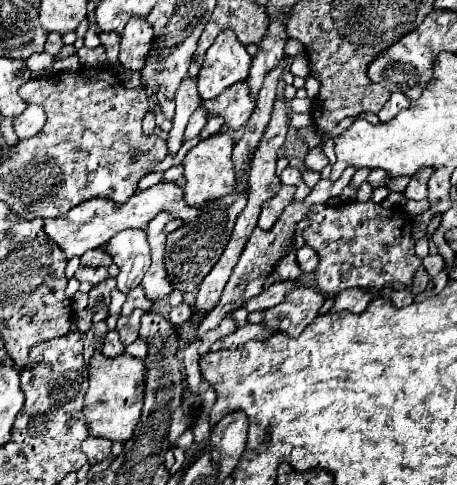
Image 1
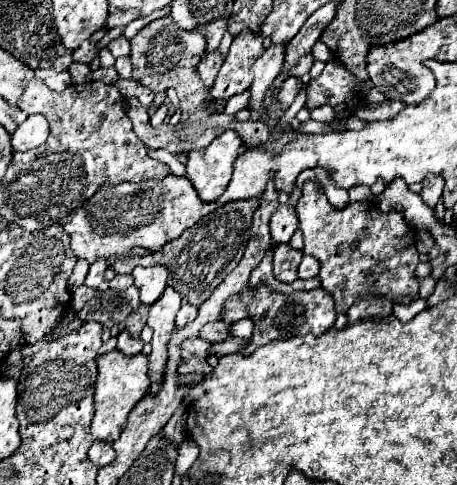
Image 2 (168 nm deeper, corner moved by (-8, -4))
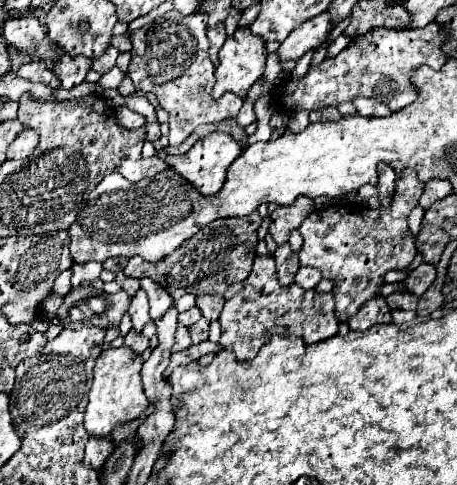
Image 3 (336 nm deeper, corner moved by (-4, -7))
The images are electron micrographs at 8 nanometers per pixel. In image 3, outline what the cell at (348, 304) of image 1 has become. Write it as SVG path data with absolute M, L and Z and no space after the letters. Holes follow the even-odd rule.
M374 297L364 303L356 315L348 319L352 331L364 331L376 323L390 323L390 307L386 305L384 297Z

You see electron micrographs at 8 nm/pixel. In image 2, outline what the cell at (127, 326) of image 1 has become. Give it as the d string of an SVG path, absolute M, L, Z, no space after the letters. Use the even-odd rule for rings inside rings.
M140 304L140 308L136 308L128 318L126 318L126 330L132 334L132 336L140 336L142 328L146 326L146 318L148 318L148 306L146 304Z

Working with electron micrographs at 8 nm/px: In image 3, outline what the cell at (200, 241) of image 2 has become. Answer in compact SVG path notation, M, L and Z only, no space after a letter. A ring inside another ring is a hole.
M258 213L246 215L244 219L218 219L212 227L204 227L192 239L182 243L170 257L154 263L144 261L142 257L128 259L124 275L144 279L150 277L162 287L172 287L172 297L178 299L184 293L208 291L210 295L222 295L232 283L244 281L252 269L252 259L258 245L258 229L262 217Z

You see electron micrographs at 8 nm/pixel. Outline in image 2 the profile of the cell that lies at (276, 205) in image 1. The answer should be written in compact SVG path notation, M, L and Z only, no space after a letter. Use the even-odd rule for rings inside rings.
M294 188L290 194L290 200L282 206L278 206L276 214L270 220L270 234L274 244L288 244L290 236L298 228L298 214L296 214L296 202L300 198L300 188Z

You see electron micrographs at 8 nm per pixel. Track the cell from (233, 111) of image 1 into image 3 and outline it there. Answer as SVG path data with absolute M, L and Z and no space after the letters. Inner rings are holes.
M328 11L316 15L314 19L308 19L300 27L296 27L296 31L292 31L292 35L288 35L286 41L280 45L278 49L280 59L282 61L300 59L306 51L322 45L332 29L334 25L332 25L332 17Z

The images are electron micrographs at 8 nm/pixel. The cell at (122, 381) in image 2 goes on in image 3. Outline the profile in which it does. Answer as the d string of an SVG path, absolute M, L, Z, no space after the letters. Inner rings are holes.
M124 345L118 349L106 349L100 353L100 357L96 359L94 385L90 389L90 401L84 415L84 427L90 435L110 437L112 427L116 427L116 423L136 419L136 415L146 411L150 403L142 389L140 369L142 369L142 357Z

